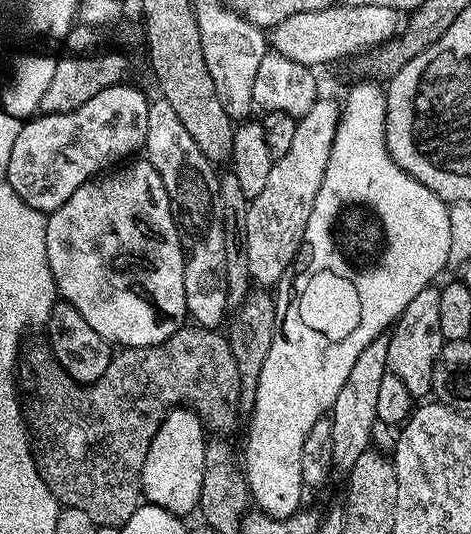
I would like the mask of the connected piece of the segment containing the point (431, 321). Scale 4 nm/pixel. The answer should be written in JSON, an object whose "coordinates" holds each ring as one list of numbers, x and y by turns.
{"coordinates":[[437,287,419,291,419,295,415,295,415,299,407,303,407,307,401,312,388,334,388,372,399,375,399,379,403,379,403,384,406,385,407,391,411,391,414,399,425,399,432,394,435,361,439,359,439,351,446,343,439,323,440,294,440,288]]}

